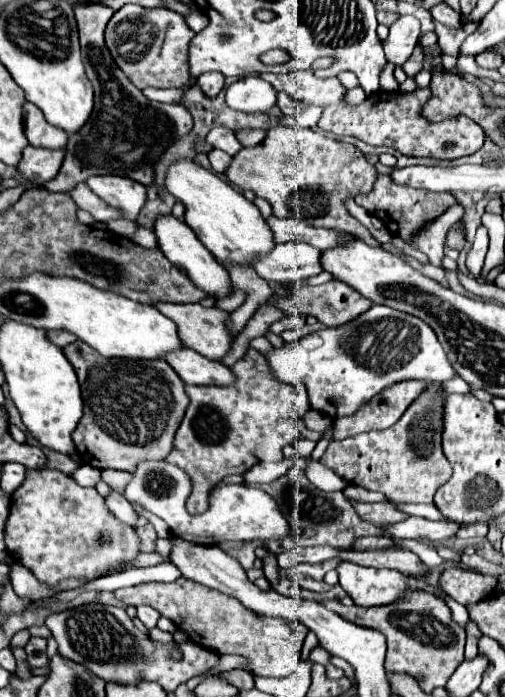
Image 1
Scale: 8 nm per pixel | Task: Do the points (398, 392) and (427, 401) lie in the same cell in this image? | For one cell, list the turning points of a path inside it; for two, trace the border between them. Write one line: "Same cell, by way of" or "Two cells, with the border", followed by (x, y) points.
Two cells, with the border (336, 442), (364, 432), (376, 432), (376, 430), (392, 427), (401, 418), (406, 408), (428, 387), (428, 382)

